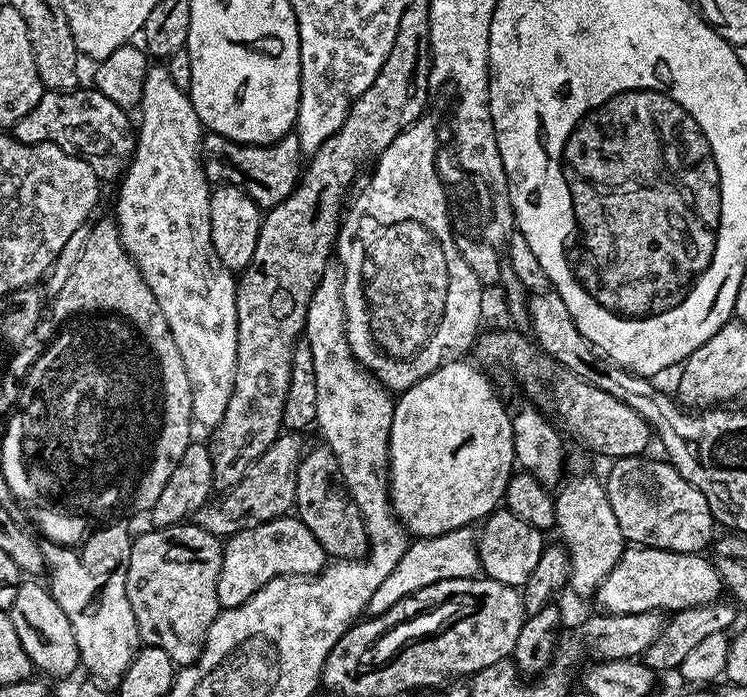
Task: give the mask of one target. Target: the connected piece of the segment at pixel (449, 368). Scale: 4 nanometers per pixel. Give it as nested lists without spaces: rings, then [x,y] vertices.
[[[453,358],[395,401],[388,496],[396,519],[416,538],[441,536],[491,516],[501,507],[514,474],[512,416],[492,389],[489,373],[472,364]]]

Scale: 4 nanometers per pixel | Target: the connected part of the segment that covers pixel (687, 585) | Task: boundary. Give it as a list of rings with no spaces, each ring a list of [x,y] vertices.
[[[639,546],[625,547],[624,553],[620,561],[614,566],[614,570],[610,570],[610,574],[604,577],[604,581],[600,584],[600,587],[596,589],[594,593],[594,600],[597,600],[601,604],[603,611],[609,616],[614,614],[642,614],[643,612],[658,612],[661,614],[675,614],[686,610],[687,608],[693,608],[694,606],[702,606],[703,604],[710,604],[715,600],[721,599],[722,585],[720,583],[720,575],[716,569],[715,564],[707,555],[697,554],[695,552],[671,552],[670,550],[662,550],[661,548],[641,548]]]

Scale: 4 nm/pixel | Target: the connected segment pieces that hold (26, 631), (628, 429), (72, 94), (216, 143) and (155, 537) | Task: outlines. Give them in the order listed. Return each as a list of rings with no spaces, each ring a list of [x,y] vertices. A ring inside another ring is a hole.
[[[32,578],[25,579],[18,590],[18,598],[14,598],[14,606],[10,609],[14,630],[18,630],[18,642],[22,642],[22,650],[26,650],[39,671],[41,668],[52,676],[68,676],[75,668],[81,667],[78,642],[74,642],[70,618],[62,614],[62,606],[54,602],[51,591],[45,585],[43,588],[36,583],[40,582]]]
[[[564,372],[556,384],[556,408],[564,419],[563,431],[574,439],[581,440],[588,448],[601,452],[604,456],[619,458],[621,456],[638,456],[645,451],[650,440],[648,423],[641,418],[626,402],[610,398],[606,390],[582,382],[573,372]],[[568,432],[569,434],[568,434]]]
[[[80,86],[73,91],[45,91],[44,97],[26,114],[26,118],[18,118],[18,122],[12,125],[11,135],[18,142],[27,144],[53,144],[66,154],[74,154],[74,158],[83,158],[94,170],[94,174],[101,182],[119,181],[123,177],[131,159],[132,153],[136,151],[136,132],[134,131],[134,120],[132,120],[125,109],[118,107],[106,94],[97,92],[95,87]]]
[[[295,130],[287,132],[273,144],[243,144],[217,132],[208,132],[200,141],[200,164],[204,167],[204,177],[216,186],[238,186],[261,210],[278,206],[296,189],[305,156]]]
[[[194,522],[171,524],[169,528],[153,527],[151,531],[133,539],[126,570],[126,598],[130,598],[134,622],[138,622],[140,639],[147,647],[166,650],[173,665],[194,664],[204,649],[214,618],[222,611],[218,602],[218,574],[222,570],[224,544],[221,537],[210,534]]]

